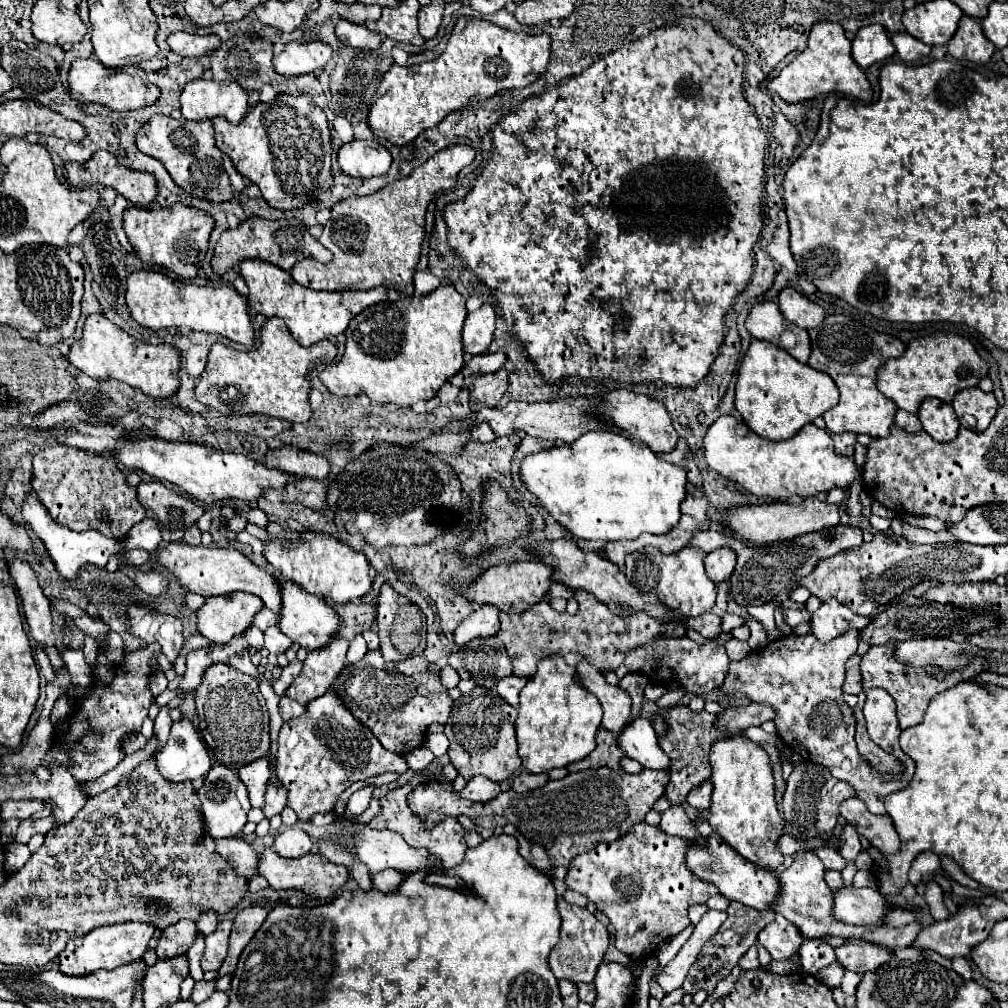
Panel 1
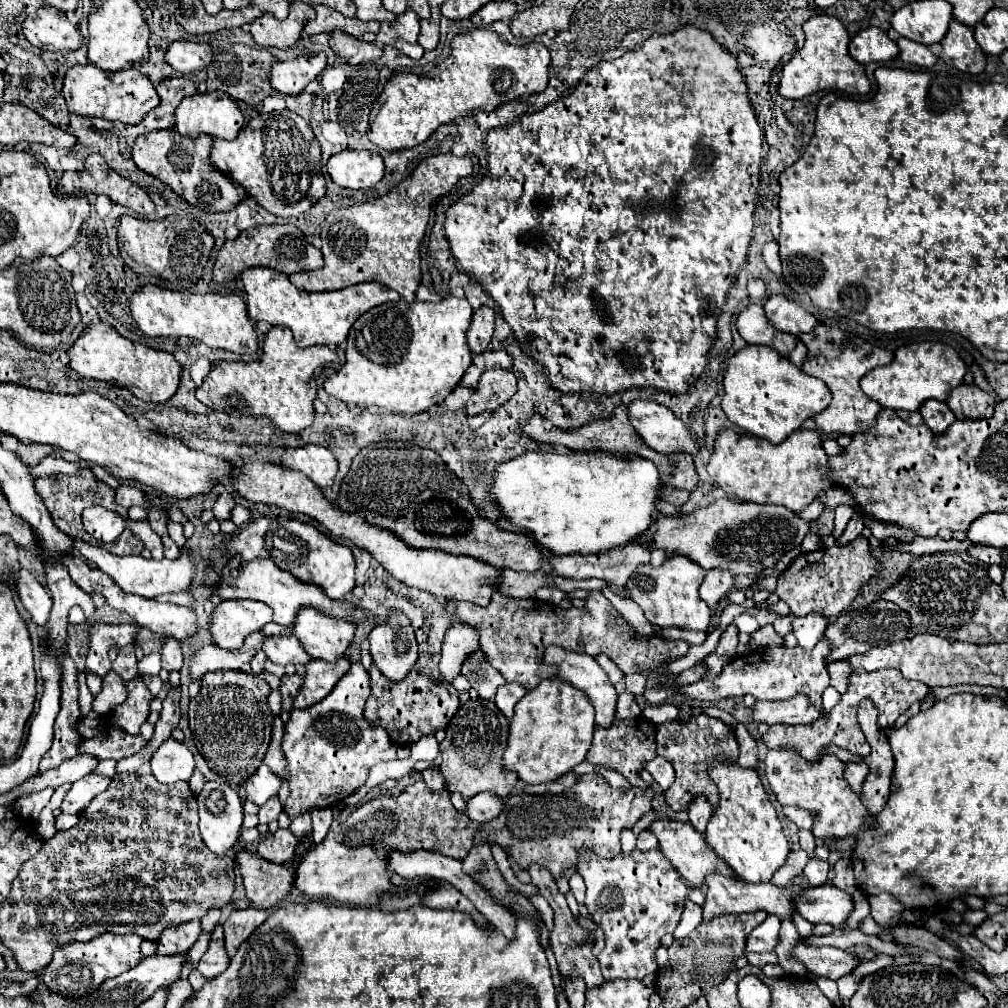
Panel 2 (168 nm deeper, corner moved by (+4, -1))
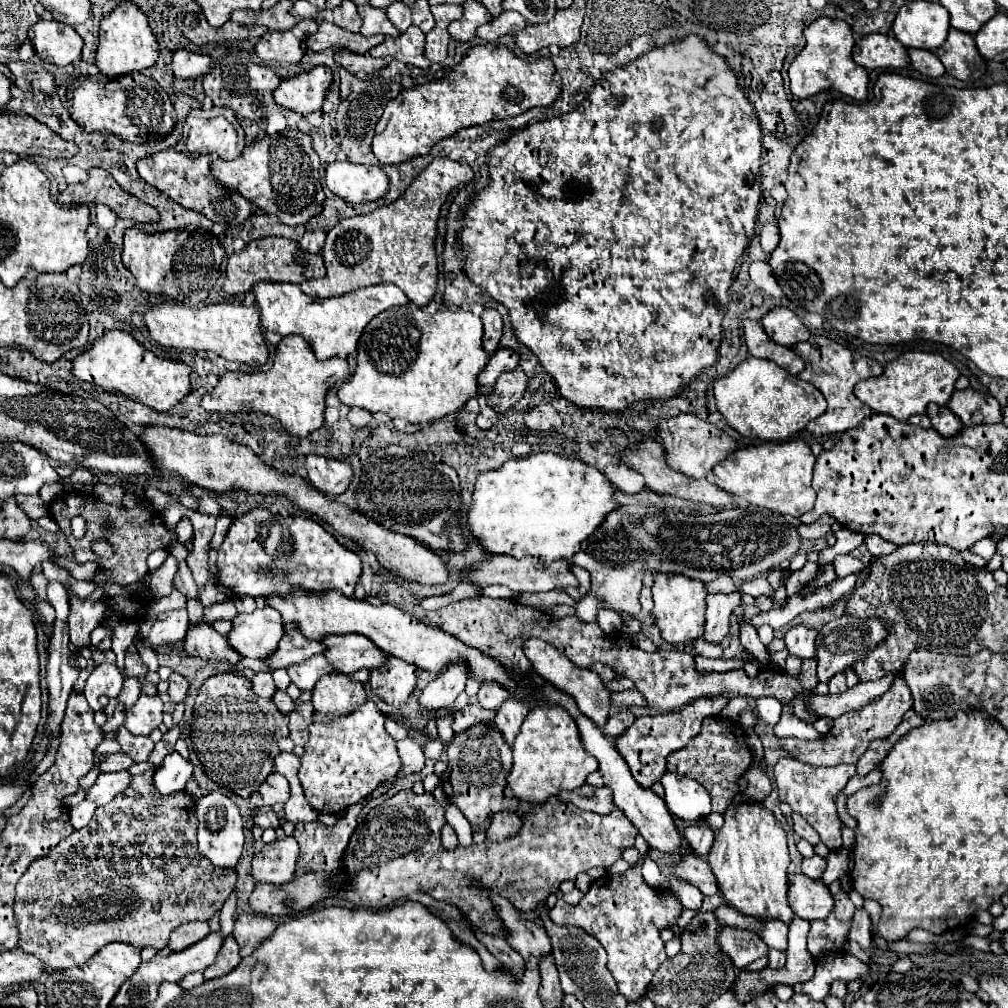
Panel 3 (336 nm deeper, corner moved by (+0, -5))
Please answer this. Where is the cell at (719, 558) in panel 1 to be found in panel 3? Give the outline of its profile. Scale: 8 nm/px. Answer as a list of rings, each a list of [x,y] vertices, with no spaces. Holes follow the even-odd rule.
[[[710,593],[706,597],[706,629],[704,629],[704,639],[708,643],[720,643],[730,627],[730,615],[732,611],[740,605],[740,595],[738,593]]]

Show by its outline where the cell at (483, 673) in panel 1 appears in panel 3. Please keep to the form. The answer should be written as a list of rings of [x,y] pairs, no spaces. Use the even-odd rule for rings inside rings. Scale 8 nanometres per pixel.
[[[482,683],[478,703],[482,709],[498,709],[508,699],[508,691],[498,683]]]

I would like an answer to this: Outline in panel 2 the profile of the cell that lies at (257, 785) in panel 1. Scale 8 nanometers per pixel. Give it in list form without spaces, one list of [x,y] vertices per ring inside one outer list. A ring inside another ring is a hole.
[[[262,763],[258,767],[258,771],[244,781],[244,791],[246,791],[246,799],[256,803],[256,805],[264,805],[270,797],[274,797],[280,789],[280,779],[270,771],[270,767],[266,763]]]

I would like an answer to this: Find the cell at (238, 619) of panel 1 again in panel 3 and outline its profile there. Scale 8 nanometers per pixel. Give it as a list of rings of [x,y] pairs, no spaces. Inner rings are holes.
[[[262,607],[246,615],[242,613],[232,623],[234,629],[228,641],[242,657],[268,659],[284,635],[282,615],[272,607]]]

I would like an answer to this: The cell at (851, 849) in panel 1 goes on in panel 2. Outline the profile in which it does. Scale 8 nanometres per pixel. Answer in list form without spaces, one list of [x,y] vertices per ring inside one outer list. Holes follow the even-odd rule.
[[[840,859],[834,865],[834,871],[836,871],[836,877],[834,877],[832,883],[838,889],[844,889],[848,893],[854,893],[856,891],[856,883],[854,883],[854,869],[850,867],[850,861],[848,859]]]

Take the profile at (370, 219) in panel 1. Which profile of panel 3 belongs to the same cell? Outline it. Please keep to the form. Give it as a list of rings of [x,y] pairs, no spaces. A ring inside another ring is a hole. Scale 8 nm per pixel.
[[[448,157],[434,159],[416,175],[412,185],[394,203],[378,207],[368,215],[342,219],[336,227],[332,227],[322,249],[326,277],[302,281],[300,289],[310,297],[328,299],[368,285],[394,283],[414,305],[428,305],[438,283],[434,239],[438,235],[440,209],[458,185],[470,183],[472,179],[474,171],[470,165],[450,161]]]

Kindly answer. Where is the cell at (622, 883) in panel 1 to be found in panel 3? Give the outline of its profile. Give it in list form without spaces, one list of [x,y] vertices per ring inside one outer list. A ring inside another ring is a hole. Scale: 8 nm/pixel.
[[[640,863],[632,865],[628,869],[626,875],[606,875],[604,879],[596,879],[588,893],[582,897],[582,901],[578,905],[568,905],[564,901],[558,901],[552,909],[550,909],[550,919],[556,925],[576,925],[584,931],[588,931],[588,935],[594,935],[600,945],[606,949],[608,953],[608,971],[612,973],[612,977],[618,983],[618,991],[628,999],[628,997],[642,997],[652,981],[654,971],[658,969],[660,963],[664,963],[668,957],[664,953],[664,941],[660,939],[660,929],[668,927],[672,923],[676,923],[676,917],[680,915],[682,905],[676,897],[664,897],[660,889],[654,889],[650,885],[644,883],[642,873],[640,873]]]

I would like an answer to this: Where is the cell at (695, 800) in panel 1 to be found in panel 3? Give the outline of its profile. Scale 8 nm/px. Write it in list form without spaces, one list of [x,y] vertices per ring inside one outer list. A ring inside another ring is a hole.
[[[690,825],[686,831],[684,831],[684,839],[688,841],[688,847],[694,855],[698,857],[706,857],[710,847],[712,847],[712,841],[714,841],[714,831],[708,829],[708,827],[698,827],[698,825]]]

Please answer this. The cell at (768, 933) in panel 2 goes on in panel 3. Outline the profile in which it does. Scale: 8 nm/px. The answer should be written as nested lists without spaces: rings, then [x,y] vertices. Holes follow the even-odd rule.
[[[722,925],[718,929],[718,949],[734,963],[736,969],[744,969],[758,957],[768,955],[768,945],[748,929],[736,929]]]

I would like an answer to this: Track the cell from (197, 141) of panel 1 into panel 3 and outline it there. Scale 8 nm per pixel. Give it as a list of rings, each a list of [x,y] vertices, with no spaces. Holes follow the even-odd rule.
[[[166,149],[166,151],[160,151],[156,155],[140,159],[138,161],[138,175],[146,183],[156,187],[160,193],[174,199],[174,203],[178,203],[180,207],[198,211],[198,213],[206,215],[210,221],[214,221],[214,223],[236,227],[236,225],[244,223],[252,215],[252,205],[242,195],[222,187],[210,175],[210,163],[212,163],[210,155],[188,157],[188,155],[182,155],[182,153],[174,151],[174,149]]]

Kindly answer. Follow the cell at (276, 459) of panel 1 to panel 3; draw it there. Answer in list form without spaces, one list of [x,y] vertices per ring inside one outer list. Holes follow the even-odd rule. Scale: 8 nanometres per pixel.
[[[308,455],[306,471],[314,489],[332,499],[344,493],[352,481],[352,465],[348,461]]]

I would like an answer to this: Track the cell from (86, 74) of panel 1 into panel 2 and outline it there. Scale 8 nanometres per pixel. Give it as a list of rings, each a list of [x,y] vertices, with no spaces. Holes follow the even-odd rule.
[[[76,65],[68,69],[64,77],[62,95],[72,113],[100,117],[108,121],[122,121],[130,125],[140,123],[144,115],[160,103],[160,97],[156,95],[156,89],[150,83],[150,79],[134,67],[112,73],[112,71],[102,71],[96,65]]]

